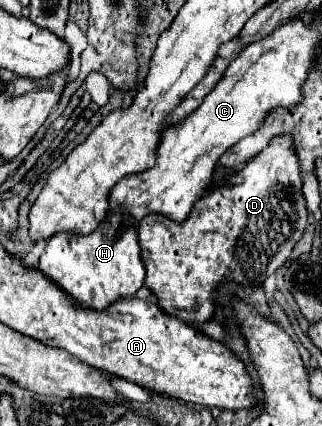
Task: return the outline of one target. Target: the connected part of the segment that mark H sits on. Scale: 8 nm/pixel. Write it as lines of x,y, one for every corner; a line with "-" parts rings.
109,211
107,219
91,235
53,235
53,239
47,239
47,247
39,259
39,269
73,295
73,299
89,307
93,303
95,309
105,309
119,297
135,295
145,281
139,233
135,223
127,223
127,227
121,225
123,219

